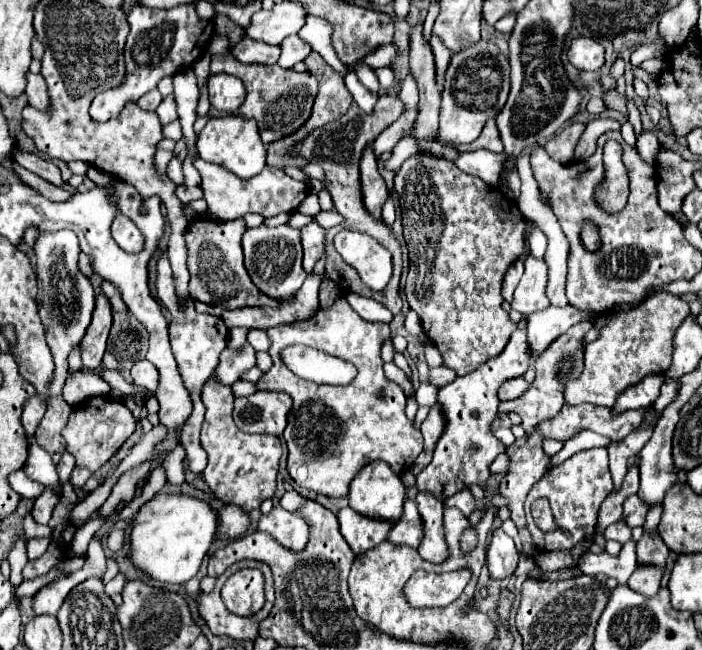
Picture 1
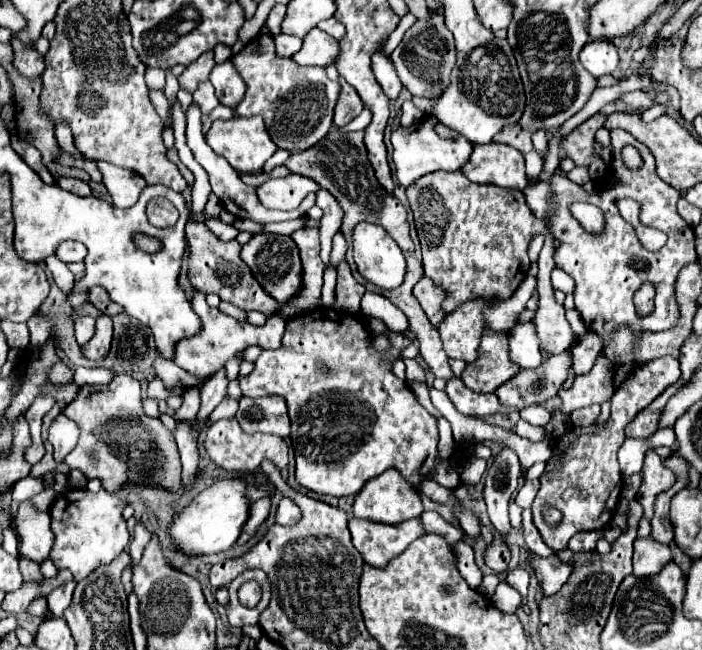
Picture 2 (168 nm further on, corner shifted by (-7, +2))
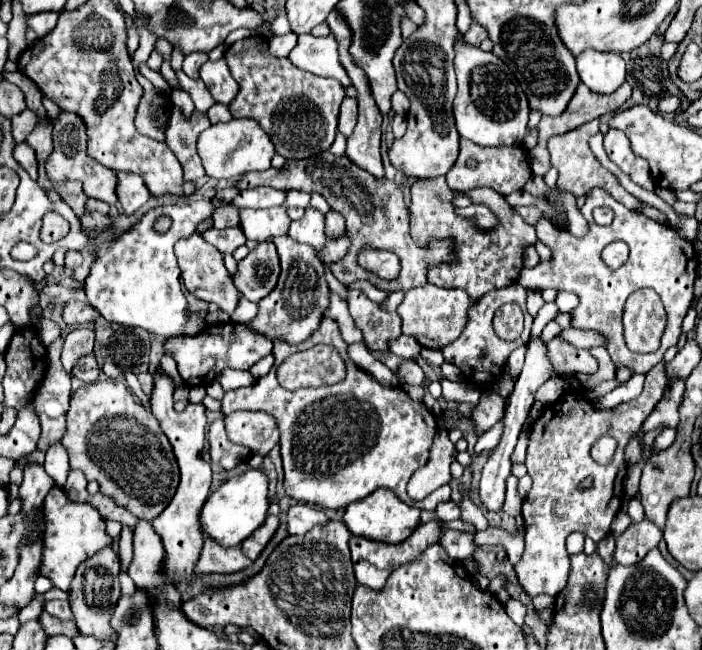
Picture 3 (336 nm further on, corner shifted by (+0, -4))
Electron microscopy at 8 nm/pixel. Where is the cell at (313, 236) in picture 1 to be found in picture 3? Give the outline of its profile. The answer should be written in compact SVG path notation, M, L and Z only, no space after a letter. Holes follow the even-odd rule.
M288 235L276 237L274 245L280 255L282 273L276 289L258 303L258 315L248 323L248 327L254 327L272 341L288 339L288 343L302 343L312 335L312 331L316 331L328 305L330 289L324 279L324 267L310 245L292 241Z

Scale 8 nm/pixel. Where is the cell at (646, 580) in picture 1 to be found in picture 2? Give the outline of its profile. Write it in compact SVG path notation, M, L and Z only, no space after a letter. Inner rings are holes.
M651 535L637 537L633 547L633 573L637 577L659 573L663 563L671 559L671 549L659 541L651 541Z

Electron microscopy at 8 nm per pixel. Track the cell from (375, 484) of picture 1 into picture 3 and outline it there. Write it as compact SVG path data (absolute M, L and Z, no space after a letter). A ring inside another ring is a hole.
M376 489L372 495L358 499L346 507L344 513L346 527L360 537L374 539L374 541L386 541L386 543L398 543L406 539L420 523L420 509L404 505L392 491L388 489Z

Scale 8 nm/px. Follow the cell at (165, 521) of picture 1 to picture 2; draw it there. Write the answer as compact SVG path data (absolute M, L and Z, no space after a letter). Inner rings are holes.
M245 477L221 479L213 483L209 489L199 493L181 513L175 515L169 535L173 537L173 547L183 551L185 555L213 555L219 551L227 551L241 535L241 529L249 517L249 495Z

